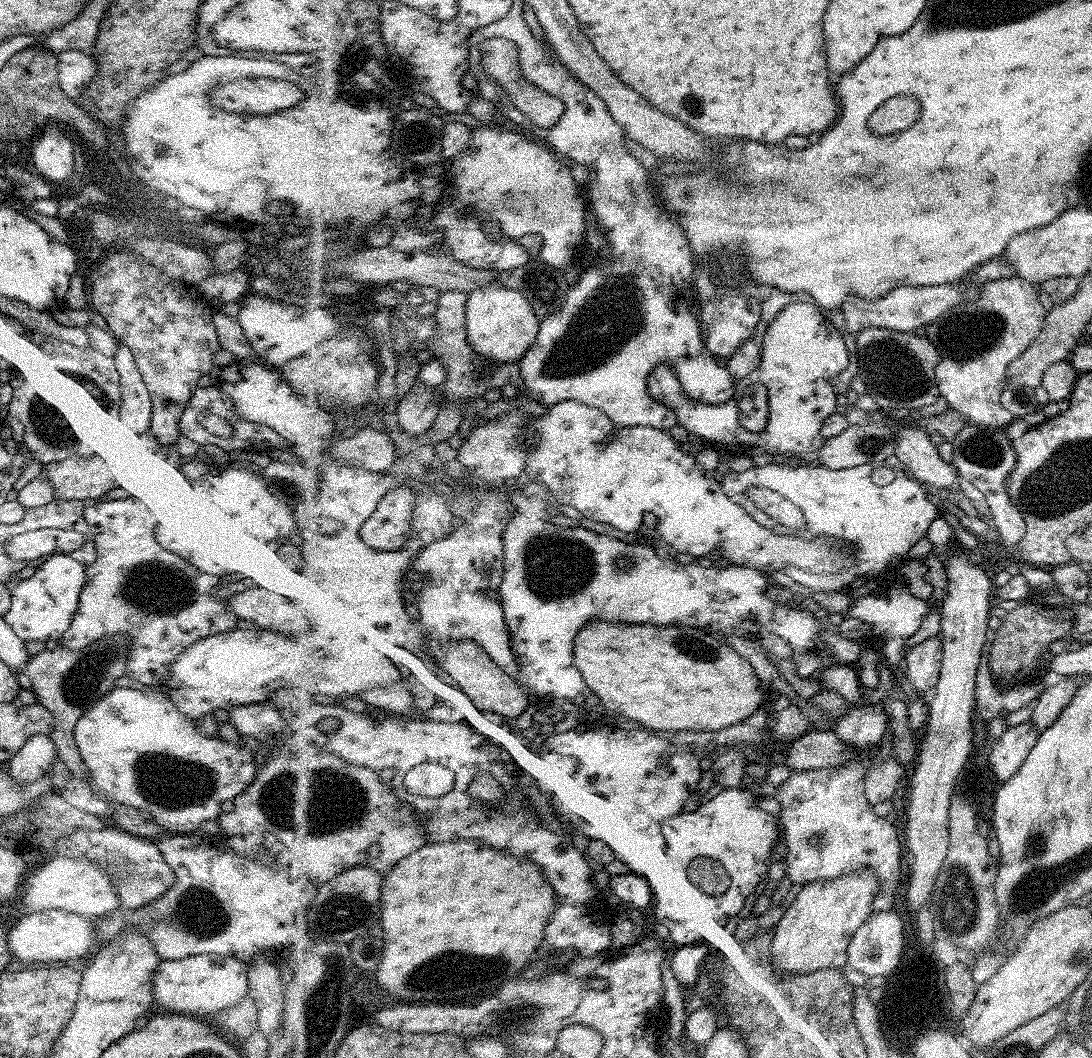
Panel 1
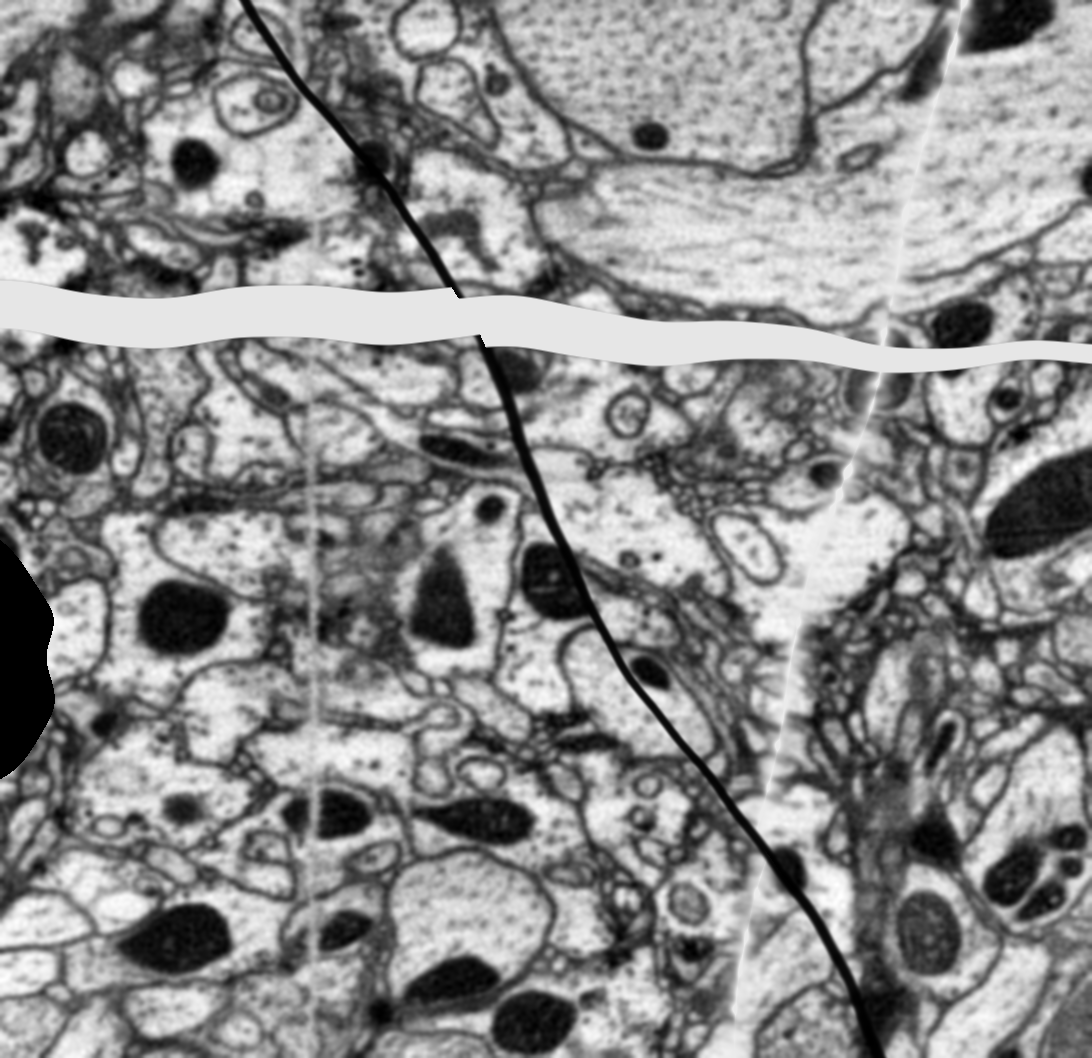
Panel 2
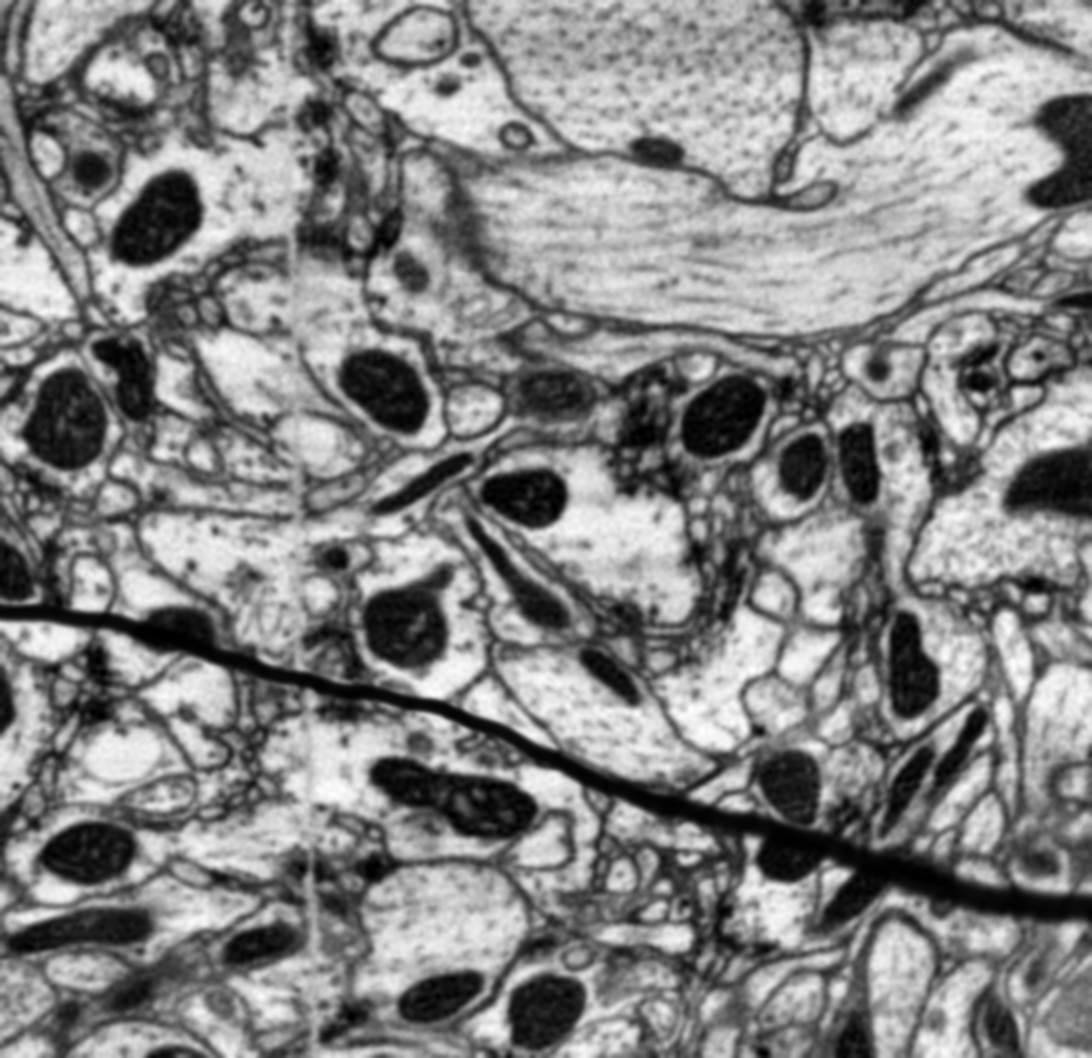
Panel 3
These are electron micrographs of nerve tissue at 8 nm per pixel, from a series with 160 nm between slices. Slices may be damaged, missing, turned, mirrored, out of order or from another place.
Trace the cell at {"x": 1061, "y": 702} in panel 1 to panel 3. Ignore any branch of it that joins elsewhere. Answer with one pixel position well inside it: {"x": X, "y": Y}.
{"x": 986, "y": 827}

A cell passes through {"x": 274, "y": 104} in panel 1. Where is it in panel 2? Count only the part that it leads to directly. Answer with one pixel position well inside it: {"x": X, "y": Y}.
{"x": 236, "y": 103}

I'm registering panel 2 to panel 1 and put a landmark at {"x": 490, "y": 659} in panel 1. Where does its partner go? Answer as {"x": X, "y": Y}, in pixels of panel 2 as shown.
{"x": 489, "y": 674}

